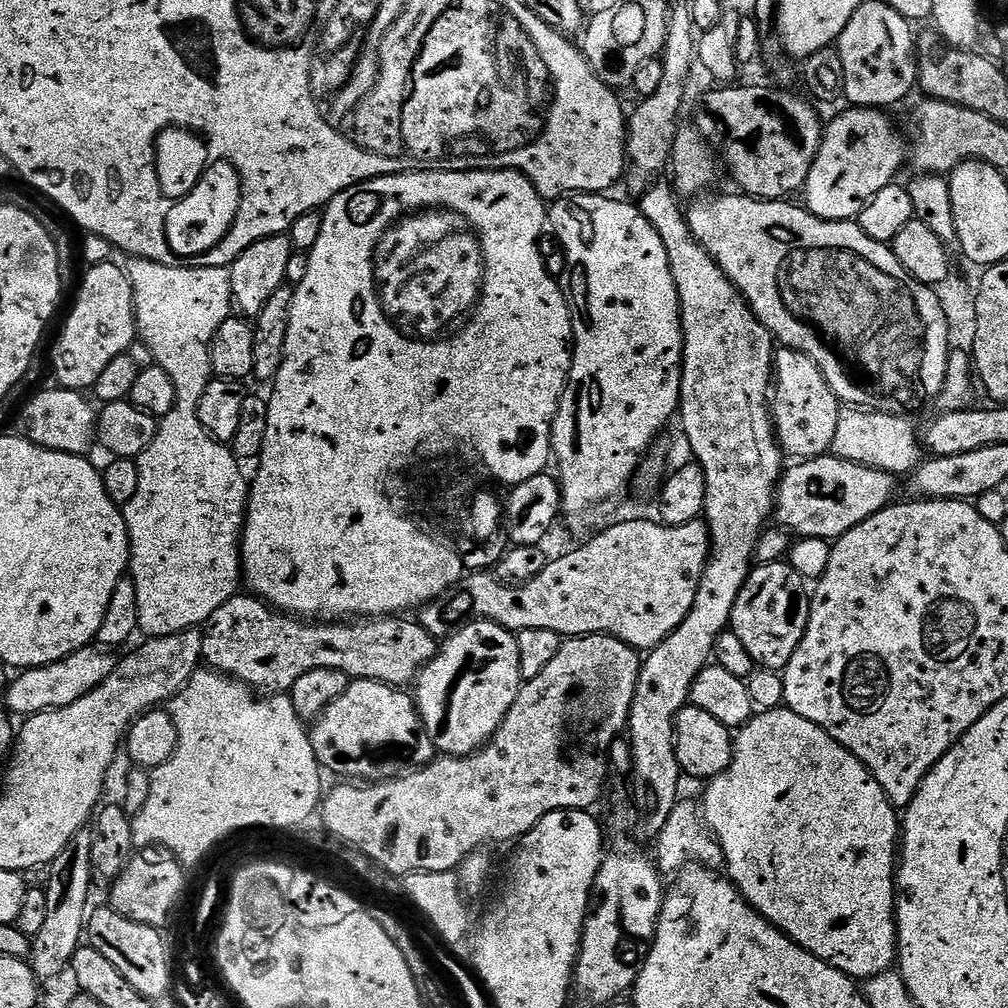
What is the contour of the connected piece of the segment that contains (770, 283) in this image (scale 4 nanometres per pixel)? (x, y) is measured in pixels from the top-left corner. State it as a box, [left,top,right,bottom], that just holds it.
[686,194,950,418]

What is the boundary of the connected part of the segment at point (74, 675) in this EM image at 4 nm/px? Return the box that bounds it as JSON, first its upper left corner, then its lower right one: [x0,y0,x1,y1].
[6,646,117,718]

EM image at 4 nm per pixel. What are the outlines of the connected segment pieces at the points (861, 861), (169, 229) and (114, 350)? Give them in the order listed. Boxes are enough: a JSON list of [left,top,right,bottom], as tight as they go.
[[702,706,902,982],[164,159,241,260],[52,263,138,389]]

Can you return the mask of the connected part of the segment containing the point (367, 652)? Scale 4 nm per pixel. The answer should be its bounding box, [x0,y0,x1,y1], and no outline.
[202,594,438,694]

